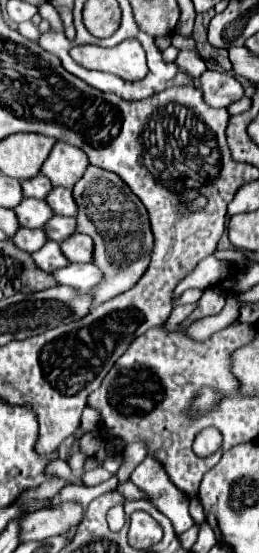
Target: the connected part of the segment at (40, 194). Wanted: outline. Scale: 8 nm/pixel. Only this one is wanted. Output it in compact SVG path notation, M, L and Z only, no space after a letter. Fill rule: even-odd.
M38 175L34 179L22 181L22 191L26 197L44 199L52 191L52 183L50 183L50 179L46 179L46 175Z

